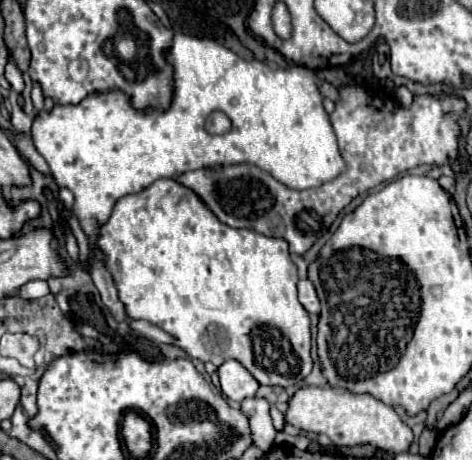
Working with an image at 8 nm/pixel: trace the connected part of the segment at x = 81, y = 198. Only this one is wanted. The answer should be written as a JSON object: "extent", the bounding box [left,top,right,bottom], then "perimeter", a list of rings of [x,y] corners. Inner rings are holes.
{"extent":[31,32,347,247],"perimeter":[[[182,32],[175,33],[169,61],[175,69],[175,97],[167,113],[135,111],[123,93],[109,91],[103,95],[89,95],[77,107],[55,105],[51,113],[41,111],[33,119],[31,137],[35,149],[45,157],[55,183],[73,191],[73,209],[91,247],[95,247],[97,227],[109,219],[115,201],[123,195],[143,191],[159,177],[175,177],[185,171],[215,165],[251,163],[271,173],[289,189],[311,189],[345,171],[347,163],[339,153],[337,137],[329,113],[323,107],[323,95],[319,93],[315,71],[299,65],[273,69],[257,59],[245,61],[213,39],[199,39]],[[213,111],[223,111],[231,119],[231,131],[225,135],[211,135],[205,131],[205,119]]]}

